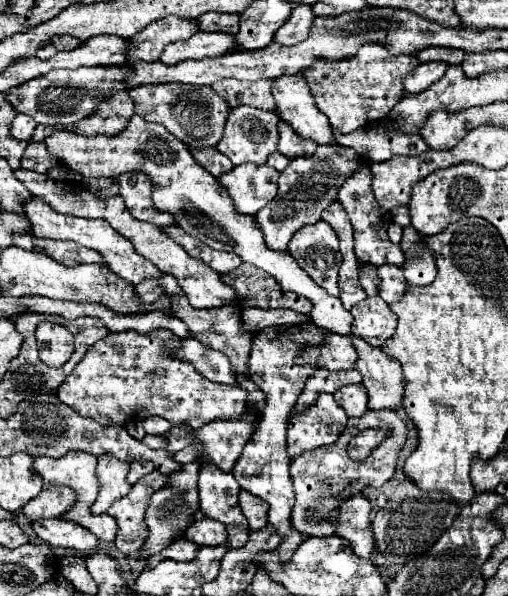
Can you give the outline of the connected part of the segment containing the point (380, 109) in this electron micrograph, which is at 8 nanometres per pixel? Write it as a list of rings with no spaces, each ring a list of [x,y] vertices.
[[[378,43],[362,45],[358,55],[344,61],[316,61],[312,69],[304,71],[304,77],[310,85],[310,91],[316,99],[318,109],[330,119],[330,125],[342,133],[352,133],[358,127],[364,127],[368,121],[384,119],[390,109],[404,97],[402,81],[414,71],[416,55],[398,55],[390,57],[386,47]]]

